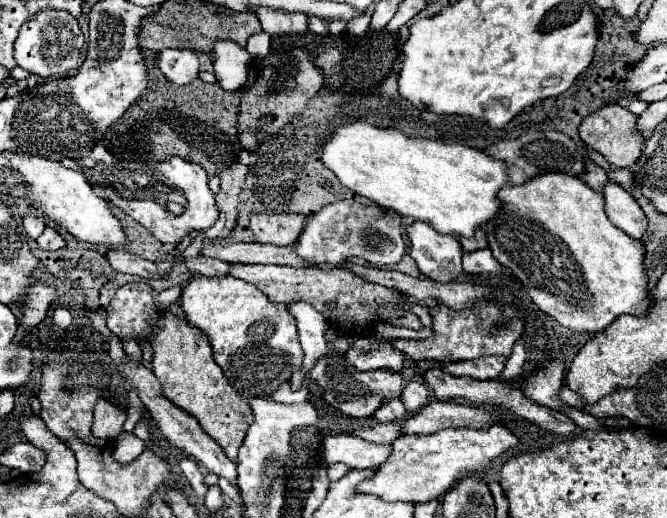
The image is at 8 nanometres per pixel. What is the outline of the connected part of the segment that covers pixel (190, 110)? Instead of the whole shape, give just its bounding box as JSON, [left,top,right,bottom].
[103,50,243,174]

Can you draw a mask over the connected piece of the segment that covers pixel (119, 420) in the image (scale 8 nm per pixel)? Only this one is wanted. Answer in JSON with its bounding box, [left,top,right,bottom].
[93,398,127,441]

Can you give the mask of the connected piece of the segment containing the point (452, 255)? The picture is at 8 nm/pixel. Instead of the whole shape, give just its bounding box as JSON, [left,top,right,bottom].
[407,222,463,282]

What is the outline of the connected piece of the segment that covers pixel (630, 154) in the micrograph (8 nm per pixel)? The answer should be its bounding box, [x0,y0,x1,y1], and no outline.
[579,104,645,168]

